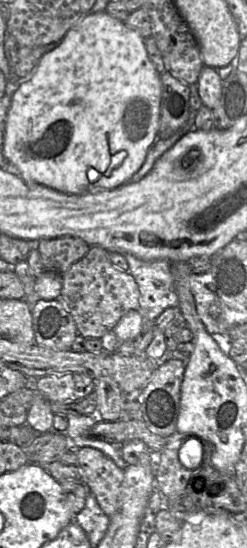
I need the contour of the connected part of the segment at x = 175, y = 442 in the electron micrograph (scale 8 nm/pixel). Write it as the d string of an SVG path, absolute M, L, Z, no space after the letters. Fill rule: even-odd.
M175 432L167 439L166 446L155 460L154 476L156 486L167 499L178 497L184 492L195 469L185 468L178 458L181 445L190 436Z

